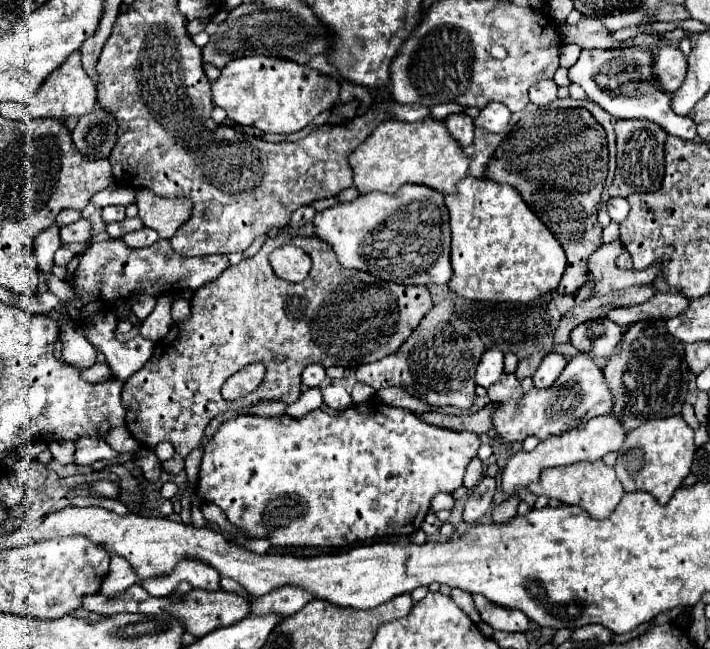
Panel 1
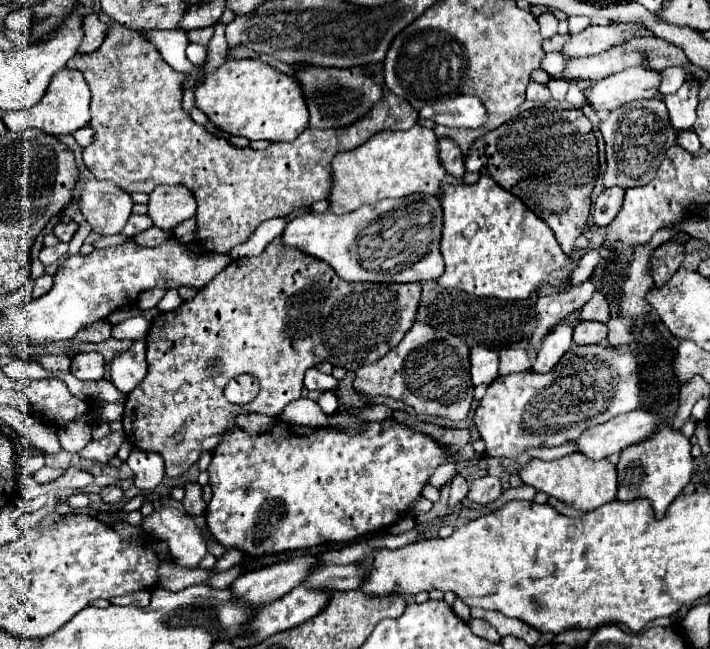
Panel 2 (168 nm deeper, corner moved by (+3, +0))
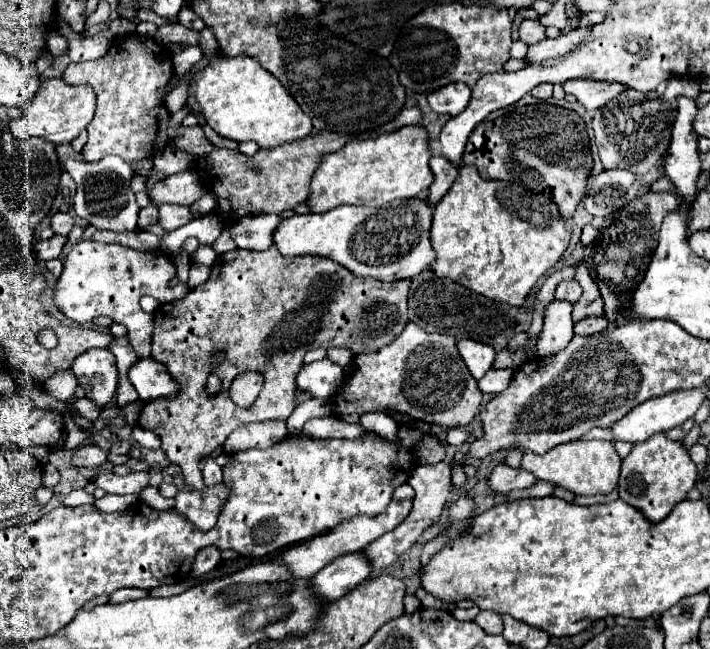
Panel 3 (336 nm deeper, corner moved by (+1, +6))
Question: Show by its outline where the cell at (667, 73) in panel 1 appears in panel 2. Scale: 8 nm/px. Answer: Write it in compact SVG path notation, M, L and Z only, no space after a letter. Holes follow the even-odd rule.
M627 68L609 78L591 82L585 90L585 100L591 108L613 110L627 102L653 98L659 92L661 74L647 68Z

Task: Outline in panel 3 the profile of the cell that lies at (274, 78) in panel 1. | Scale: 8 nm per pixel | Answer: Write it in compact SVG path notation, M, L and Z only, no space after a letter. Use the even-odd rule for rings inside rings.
M249 56L213 58L191 78L187 104L191 110L199 110L217 134L237 142L255 140L261 148L279 146L313 132L311 118L299 108L279 80Z

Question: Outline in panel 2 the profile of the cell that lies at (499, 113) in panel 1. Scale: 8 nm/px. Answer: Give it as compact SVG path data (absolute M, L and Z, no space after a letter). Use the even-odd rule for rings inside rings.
M461 96L427 104L419 110L419 116L447 128L479 128L487 120L487 110L477 96Z

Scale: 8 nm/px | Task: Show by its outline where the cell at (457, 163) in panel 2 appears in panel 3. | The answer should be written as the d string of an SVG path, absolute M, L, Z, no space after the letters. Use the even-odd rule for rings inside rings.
M433 156L431 162L429 162L429 166L431 166L433 174L435 174L435 182L427 190L427 198L433 204L437 204L443 198L443 194L447 192L447 188L451 188L451 184L459 176L459 166L451 164L445 156Z

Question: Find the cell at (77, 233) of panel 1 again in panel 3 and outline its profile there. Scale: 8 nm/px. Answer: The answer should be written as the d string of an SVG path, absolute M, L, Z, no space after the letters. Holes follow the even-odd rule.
M57 212L53 218L51 218L51 230L55 232L55 234L61 234L61 236L67 236L69 232L71 232L71 228L73 228L73 224L75 224L75 220L73 220L73 216L67 212Z

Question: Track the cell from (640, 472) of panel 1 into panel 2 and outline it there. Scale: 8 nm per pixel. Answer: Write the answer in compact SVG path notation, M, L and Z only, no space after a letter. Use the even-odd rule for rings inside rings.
M663 424L657 434L653 434L649 440L629 446L621 452L619 464L619 492L617 500L637 500L647 498L651 502L651 508L655 512L655 518L663 518L669 504L681 494L681 490L691 482L693 474L693 456L691 456L691 444L689 440L673 430L669 424Z

